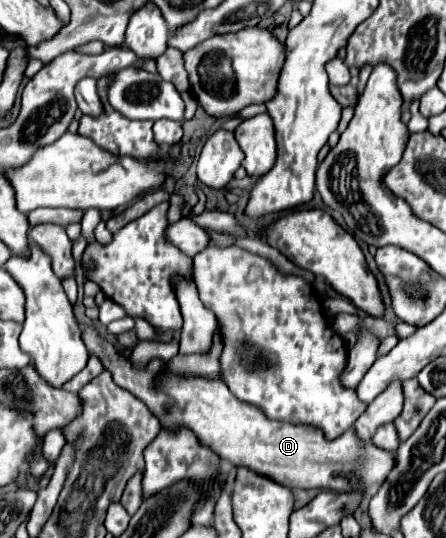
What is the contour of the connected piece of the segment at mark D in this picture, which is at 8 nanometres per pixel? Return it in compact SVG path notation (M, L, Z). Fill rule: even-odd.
M84 328L82 338L86 348L102 360L106 370L112 372L116 384L138 396L164 428L174 430L188 426L192 432L196 432L202 444L212 448L224 460L230 460L234 466L248 466L264 476L270 476L282 486L328 488L336 492L362 490L370 494L384 484L390 470L396 466L394 452L376 448L376 444L358 438L354 428L346 430L336 440L326 440L324 434L312 426L268 418L254 404L238 400L222 380L202 376L180 378L168 374L158 386L154 386L154 378L164 366L162 360L152 360L144 370L136 370L128 358L116 354L114 346L104 342L94 328Z

